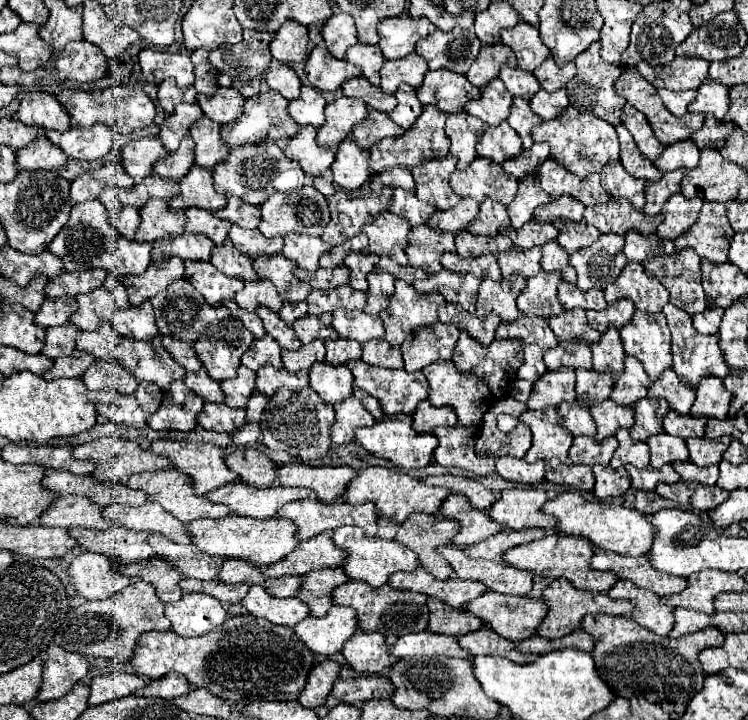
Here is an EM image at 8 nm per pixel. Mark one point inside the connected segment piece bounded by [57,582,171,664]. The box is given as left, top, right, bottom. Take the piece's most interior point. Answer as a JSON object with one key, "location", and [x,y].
{"location":[95,629]}

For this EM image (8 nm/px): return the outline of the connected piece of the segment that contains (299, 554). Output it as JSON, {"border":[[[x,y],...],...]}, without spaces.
{"border":[[[323,532],[315,538],[299,542],[297,548],[289,556],[285,556],[283,560],[279,560],[273,566],[263,568],[263,572],[265,572],[265,576],[273,576],[273,578],[303,576],[313,570],[341,566],[343,560],[345,560],[345,552],[335,548],[335,544],[331,540],[331,532]]]}

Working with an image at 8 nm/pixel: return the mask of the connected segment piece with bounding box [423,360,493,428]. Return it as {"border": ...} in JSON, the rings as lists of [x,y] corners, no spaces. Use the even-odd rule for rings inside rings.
{"border":[[[437,360],[437,362],[429,364],[429,366],[425,366],[423,374],[429,380],[429,402],[433,406],[445,406],[445,404],[449,404],[455,410],[459,422],[465,424],[465,428],[475,428],[475,426],[481,424],[483,414],[489,410],[489,406],[493,402],[493,394],[491,394],[491,390],[487,388],[487,384],[483,380],[479,380],[475,376],[463,376],[463,374],[459,374],[457,368],[455,368],[455,364],[451,360],[449,362]]]}

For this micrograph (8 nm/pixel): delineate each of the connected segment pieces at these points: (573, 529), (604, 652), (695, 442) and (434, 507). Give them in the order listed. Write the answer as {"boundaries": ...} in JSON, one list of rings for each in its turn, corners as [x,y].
{"boundaries":[[[[561,492],[553,500],[547,500],[541,506],[541,512],[557,520],[555,534],[581,536],[589,540],[593,548],[619,552],[621,556],[643,556],[651,548],[651,540],[653,540],[651,522],[647,520],[645,514],[625,506],[615,506],[601,500],[585,500],[581,492]]],[[[585,616],[581,620],[581,628],[585,632],[589,632],[595,640],[595,648],[591,652],[591,656],[595,658],[595,668],[599,672],[599,676],[607,682],[607,686],[611,688],[611,692],[615,696],[623,696],[623,698],[631,698],[631,696],[641,696],[649,702],[661,704],[661,702],[673,702],[673,704],[689,704],[689,700],[703,688],[703,672],[697,660],[697,654],[705,648],[711,646],[721,646],[723,644],[723,634],[717,628],[705,628],[693,634],[685,634],[681,638],[665,638],[665,636],[657,636],[645,628],[641,628],[631,616]]],[[[723,436],[719,440],[689,438],[687,448],[691,452],[691,462],[695,466],[715,466],[715,464],[719,464],[725,448],[729,446],[729,442],[731,442],[731,436]]],[[[371,466],[359,470],[359,474],[347,484],[345,494],[341,500],[345,504],[363,504],[363,502],[373,502],[377,508],[379,516],[385,516],[393,524],[401,524],[409,514],[413,512],[425,512],[425,514],[435,514],[439,510],[439,504],[445,500],[449,494],[449,488],[435,488],[427,486],[421,480],[415,480],[403,472],[397,472],[393,468],[383,468],[383,466]]]]}

